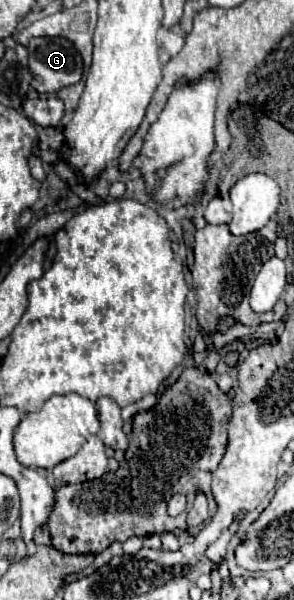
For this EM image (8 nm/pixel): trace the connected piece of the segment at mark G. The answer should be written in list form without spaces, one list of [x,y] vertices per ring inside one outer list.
[[[60,36],[32,38],[28,44],[28,64],[32,70],[32,88],[40,94],[54,94],[66,86],[78,84],[84,60],[76,46]]]

